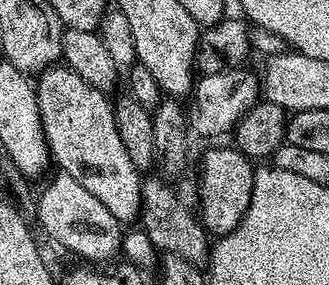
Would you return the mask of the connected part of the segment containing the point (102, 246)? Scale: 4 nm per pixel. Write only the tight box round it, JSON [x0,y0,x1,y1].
[36,174,124,262]

